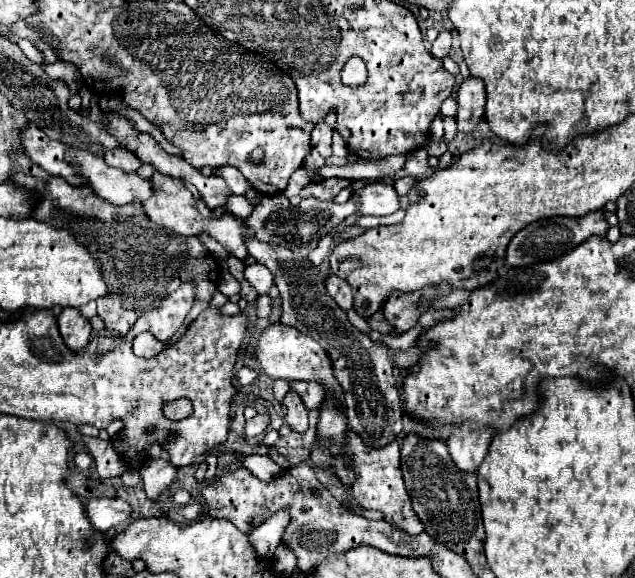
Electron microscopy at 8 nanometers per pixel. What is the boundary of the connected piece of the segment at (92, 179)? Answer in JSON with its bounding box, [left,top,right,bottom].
[64,147,152,205]

